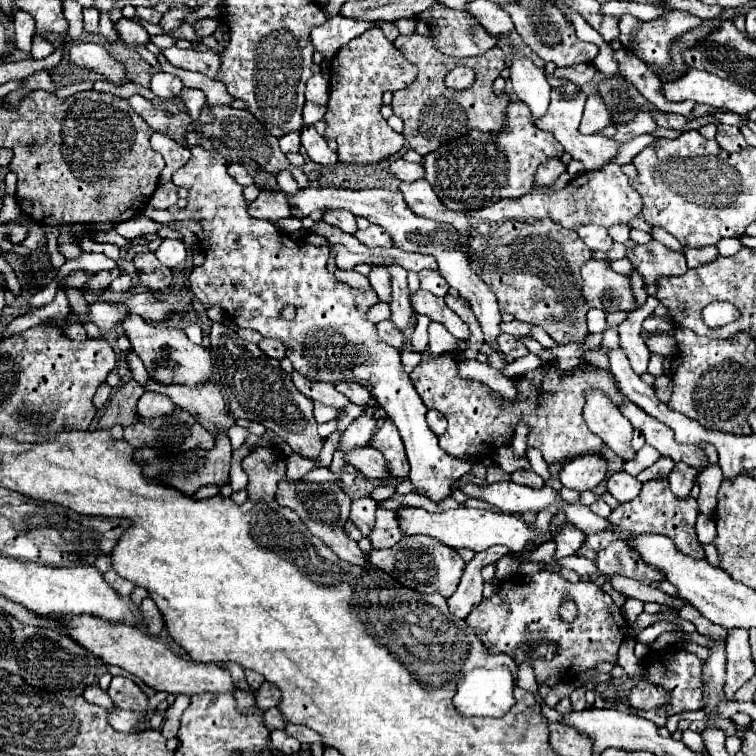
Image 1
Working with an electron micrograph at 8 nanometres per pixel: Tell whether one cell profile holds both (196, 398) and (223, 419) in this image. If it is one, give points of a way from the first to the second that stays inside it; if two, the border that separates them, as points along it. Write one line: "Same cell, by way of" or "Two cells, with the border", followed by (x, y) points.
Same cell, by way of (209, 413)

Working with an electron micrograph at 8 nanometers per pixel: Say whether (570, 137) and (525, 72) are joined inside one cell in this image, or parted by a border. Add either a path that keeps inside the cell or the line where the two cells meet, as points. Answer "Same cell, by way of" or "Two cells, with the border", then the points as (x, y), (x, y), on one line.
Two cells, with the border (535, 124), (548, 111), (550, 105), (550, 98), (552, 98), (552, 88)

